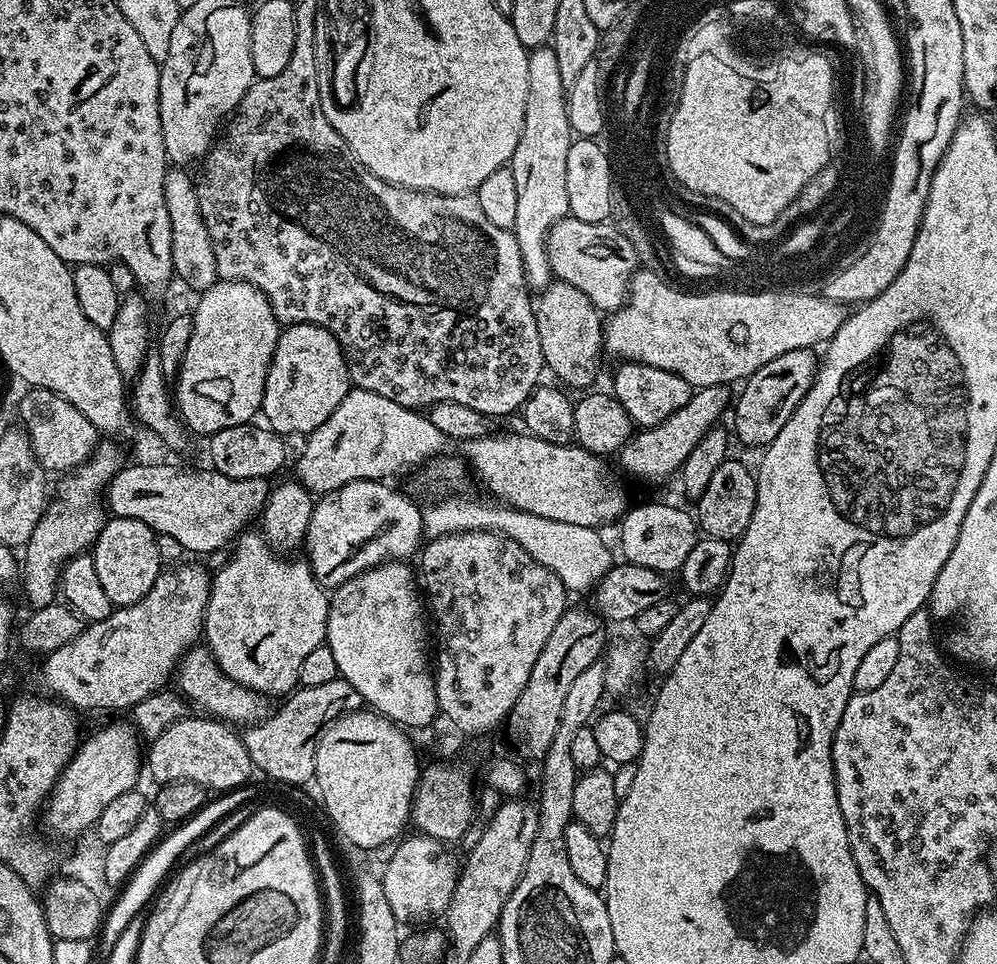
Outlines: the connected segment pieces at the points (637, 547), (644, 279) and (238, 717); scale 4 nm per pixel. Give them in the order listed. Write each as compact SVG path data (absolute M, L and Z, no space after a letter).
M640 504L629 507L619 521L620 527L620 548L624 551L623 559L629 564L646 566L655 572L665 574L679 573L682 562L686 562L690 550L694 550L698 539L698 525L691 511L683 512L680 508L675 508L672 504Z
M640 270L632 277L628 299L603 321L603 351L617 356L620 362L633 360L646 366L658 366L678 374L690 382L693 389L715 384L735 385L753 376L766 362L774 362L786 350L815 349L816 344L827 345L846 319L845 305L823 294L812 294L809 300L797 298L791 290L751 296L714 296L711 292L679 292L671 288L659 275Z
M193 646L184 654L178 665L178 680L179 676L180 685L178 688L184 699L188 701L189 705L196 707L197 704L204 711L201 713L207 714L209 717L227 722L232 726L237 726L236 724L247 726L256 724L269 715L269 697L250 690L229 678L213 658L212 649L207 646Z

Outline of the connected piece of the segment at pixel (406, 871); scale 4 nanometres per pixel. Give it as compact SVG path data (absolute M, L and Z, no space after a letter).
M411 834L412 836L403 837L394 847L394 852L391 854L384 872L381 873L383 889L386 893L386 900L390 902L390 910L401 925L416 924L412 926L420 926L424 920L430 918L439 919L444 912L447 911L450 898L453 897L453 892L456 889L458 878L457 865L454 866L453 860L446 856L442 856L443 843L429 836L421 836L419 834Z

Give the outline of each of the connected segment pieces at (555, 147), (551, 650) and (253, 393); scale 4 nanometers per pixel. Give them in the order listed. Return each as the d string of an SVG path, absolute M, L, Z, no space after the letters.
M551 46L533 48L529 51L528 61L530 62L530 98L526 98L526 118L522 122L522 138L518 138L518 146L510 161L514 183L518 189L518 211L510 231L515 234L518 250L522 252L524 277L528 280L529 289L543 290L554 280L548 257L548 231L569 215L566 198L566 154L570 154L574 133L566 118L568 94L562 82L562 73L558 71L558 58L554 58L554 50Z
M565 607L562 618L558 618L558 626L554 626L546 646L542 646L542 654L538 654L538 662L534 662L534 670L530 670L530 682L526 690L522 690L507 721L506 729L516 747L517 757L543 761L546 750L550 750L550 742L554 742L558 722L562 722L562 706L566 703L566 693L574 678L578 678L586 666L597 663L605 655L605 621L591 607L572 607Z
M217 279L215 284L201 291L198 298L196 312L191 313L194 334L190 334L190 346L186 346L184 361L174 380L174 404L189 433L201 432L204 438L210 438L218 430L249 423L255 417L252 415L261 411L266 374L274 358L282 325L266 297L253 284L241 280Z

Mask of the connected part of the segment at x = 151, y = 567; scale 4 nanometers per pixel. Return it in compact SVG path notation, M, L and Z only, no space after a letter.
M112 516L98 534L90 555L94 570L98 570L98 578L102 581L102 590L106 590L106 598L110 598L116 608L130 606L150 594L150 588L162 571L156 537L157 533L146 526L146 522L121 516Z

